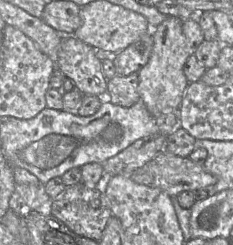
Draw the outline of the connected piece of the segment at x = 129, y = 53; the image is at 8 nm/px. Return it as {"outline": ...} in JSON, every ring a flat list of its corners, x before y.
{"outline":[[149,29,138,40,114,55,113,64,116,75,128,76,133,73,138,73,148,63,153,44,152,30]]}

